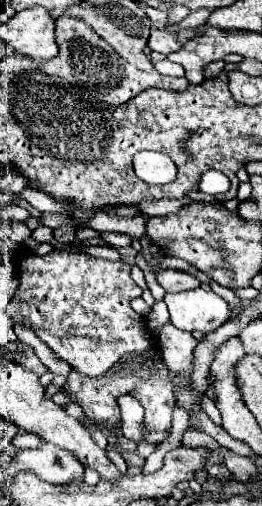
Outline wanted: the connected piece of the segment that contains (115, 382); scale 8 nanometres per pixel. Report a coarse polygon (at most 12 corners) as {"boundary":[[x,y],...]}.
{"boundary":[[156,349],[118,361],[100,379],[76,369],[64,389],[86,417],[121,419],[118,397],[158,369]]}

